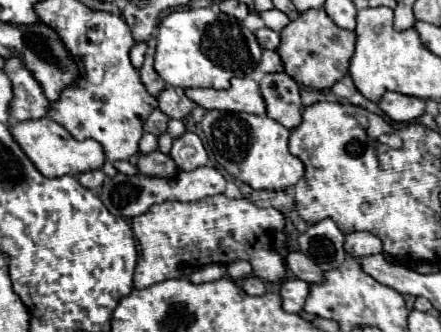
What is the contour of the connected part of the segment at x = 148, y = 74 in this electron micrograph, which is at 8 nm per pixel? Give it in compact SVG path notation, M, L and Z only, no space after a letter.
M147 55L147 57L145 57L145 63L143 63L143 67L139 69L139 73L141 73L143 85L147 87L147 91L149 91L151 95L157 97L159 91L165 89L165 81L159 77L159 73L157 73L155 67L153 67L153 55Z

